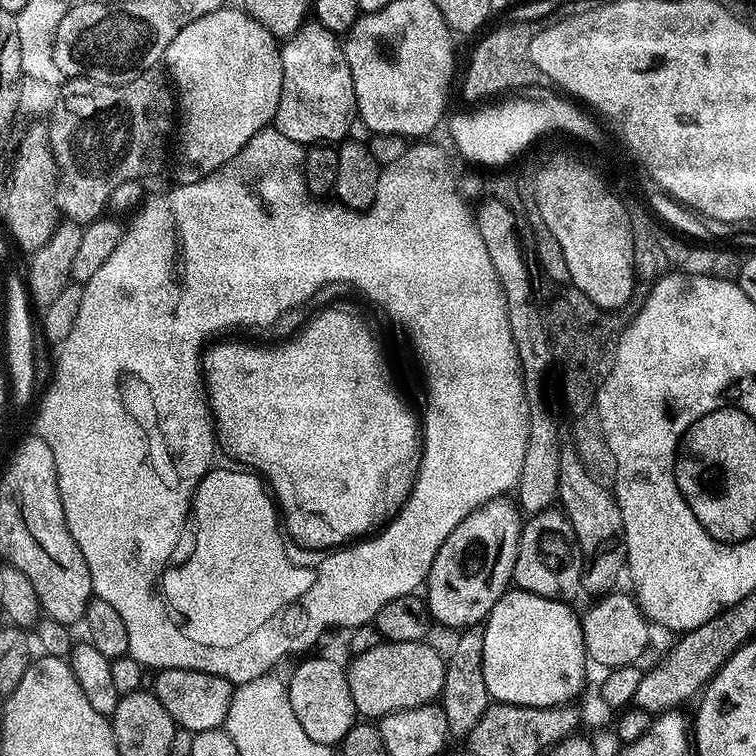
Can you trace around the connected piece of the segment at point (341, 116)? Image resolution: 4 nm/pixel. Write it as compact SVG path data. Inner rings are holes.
M306 22L283 41L282 98L278 102L275 131L286 134L298 146L340 142L349 135L357 119L354 78L337 33L315 22Z

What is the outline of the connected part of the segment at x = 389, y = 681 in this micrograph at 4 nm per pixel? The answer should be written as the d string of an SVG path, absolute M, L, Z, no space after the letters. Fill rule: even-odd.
M384 640L370 650L355 653L351 659L346 664L350 698L354 698L354 706L361 717L379 718L398 710L410 710L430 704L443 690L445 657L423 640Z

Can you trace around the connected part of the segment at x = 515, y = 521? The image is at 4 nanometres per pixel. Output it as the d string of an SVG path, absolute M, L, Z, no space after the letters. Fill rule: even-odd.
M497 498L480 503L477 508L472 509L469 516L464 516L462 522L454 526L454 530L448 532L448 537L442 542L438 554L432 556L432 565L426 574L428 614L437 625L463 630L488 619L490 610L498 602L498 598L502 598L502 594L509 591L512 584L521 527L522 516L517 505L511 499Z

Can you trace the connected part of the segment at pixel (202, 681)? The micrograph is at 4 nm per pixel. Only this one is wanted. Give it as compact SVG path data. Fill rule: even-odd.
M162 668L155 673L154 691L158 702L166 706L166 714L176 723L177 729L195 734L223 729L230 710L234 685L227 676L206 674L198 668Z

